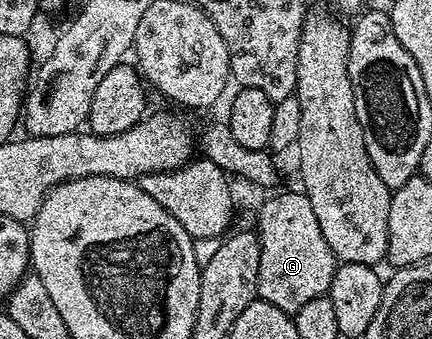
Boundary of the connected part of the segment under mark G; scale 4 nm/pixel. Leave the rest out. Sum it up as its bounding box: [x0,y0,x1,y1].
[254,194,338,316]

